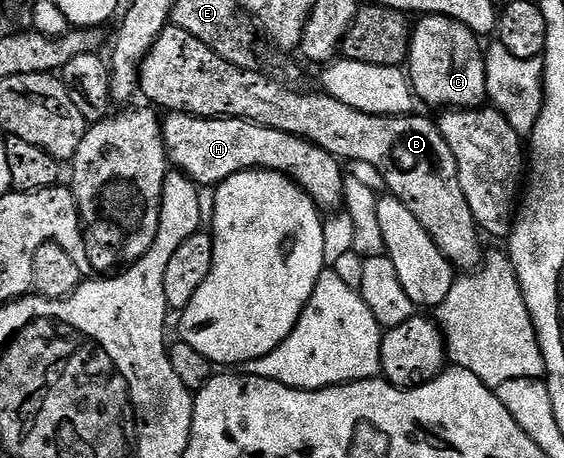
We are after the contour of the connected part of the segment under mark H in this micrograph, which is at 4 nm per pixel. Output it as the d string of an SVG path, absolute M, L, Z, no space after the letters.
M171 113L166 118L162 120L163 144L167 150L170 166L174 170L188 175L200 188L214 189L229 177L242 171L256 169L276 171L289 176L319 206L320 212L331 213L344 206L344 164L340 160L334 159L329 153L325 153L325 149L310 143L308 139L302 139L289 133L281 133L281 129L269 129L265 125L250 123L247 119L198 119L195 115L182 113Z

